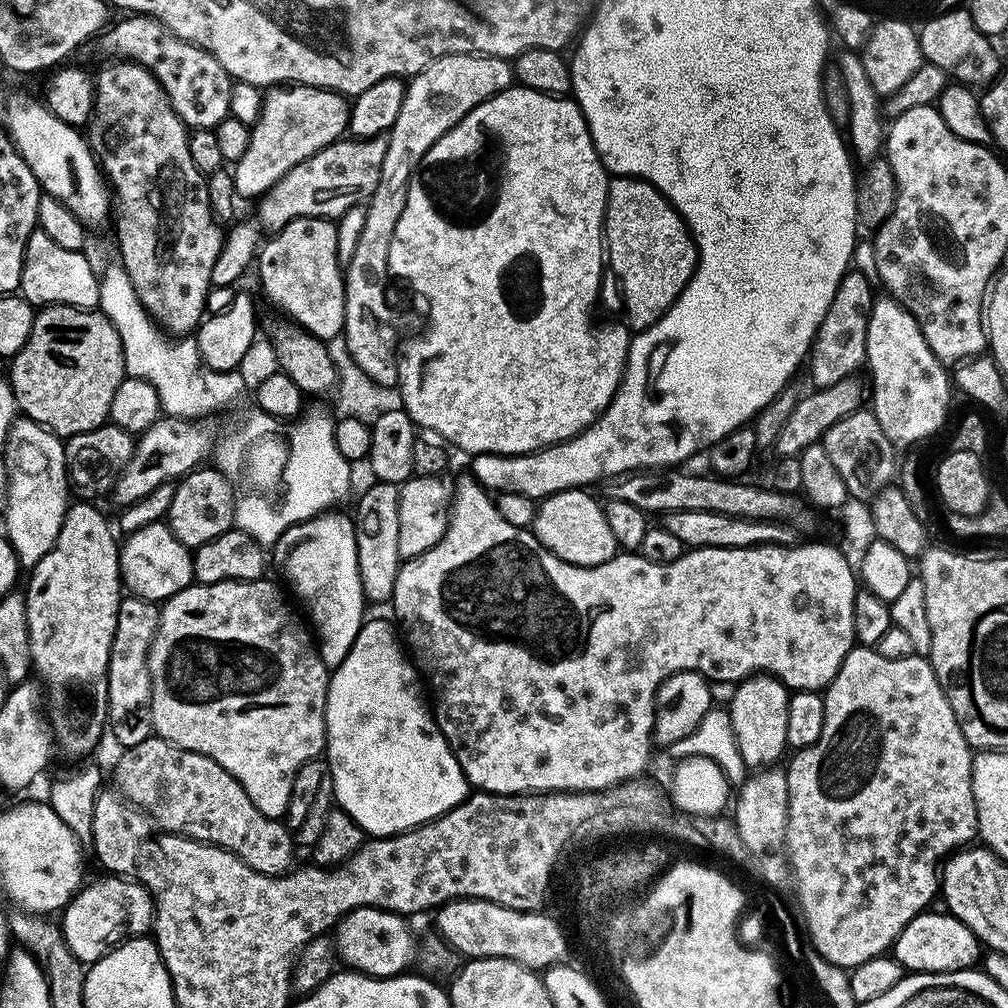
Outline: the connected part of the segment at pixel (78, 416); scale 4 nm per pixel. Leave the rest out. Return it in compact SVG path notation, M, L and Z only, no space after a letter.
M56 306L36 312L36 321L26 346L11 361L10 383L16 393L17 409L34 423L59 438L85 436L109 423L114 394L126 379L122 338L100 310Z

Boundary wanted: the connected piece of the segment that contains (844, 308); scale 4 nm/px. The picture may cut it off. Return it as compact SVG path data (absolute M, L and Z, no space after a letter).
M857 270L849 271L844 281L838 286L838 294L822 322L810 353L810 365L812 364L812 380L817 389L838 386L838 382L853 379L859 368L863 369L868 356L868 315L872 312L874 295L872 296L872 284Z

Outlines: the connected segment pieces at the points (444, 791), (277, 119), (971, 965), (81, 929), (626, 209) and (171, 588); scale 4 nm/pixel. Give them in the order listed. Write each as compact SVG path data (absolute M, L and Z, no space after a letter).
M369 619L358 634L350 654L342 666L331 673L328 681L326 759L332 768L336 791L334 800L338 808L372 838L413 832L415 828L447 815L470 795L466 774L442 730L436 725L421 673L398 643L397 629L393 625L392 628L384 620Z
M281 86L271 89L264 97L258 122L251 125L249 149L234 164L237 197L241 201L259 201L275 184L282 182L294 166L343 141L349 131L352 107L349 97L321 88Z
M932 915L920 916L910 922L906 930L902 930L902 936L898 938L894 949L894 959L912 974L966 972L975 969L982 956L982 945L975 934L954 915Z
M104 878L97 884L84 886L73 897L71 904L62 912L64 924L62 931L64 940L68 943L68 948L76 955L76 959L81 960L85 966L98 963L104 956L114 948L119 948L121 944L133 939L144 938L153 931L154 928L154 905L152 895L147 888L139 882L133 882L128 878Z
M613 177L607 190L607 217L604 219L606 258L621 294L625 327L634 334L647 332L675 304L692 280L699 264L696 242L679 212L651 183L635 177Z
M167 523L146 526L131 533L127 539L120 549L120 575L123 587L131 595L142 600L167 602L182 590L193 587L196 579L193 549L178 542Z

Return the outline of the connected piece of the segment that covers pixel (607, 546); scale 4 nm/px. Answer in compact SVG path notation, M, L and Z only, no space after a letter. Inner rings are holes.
M587 491L563 492L543 501L536 509L534 534L547 552L579 568L597 568L618 554L614 533L606 523L604 504L588 496Z

